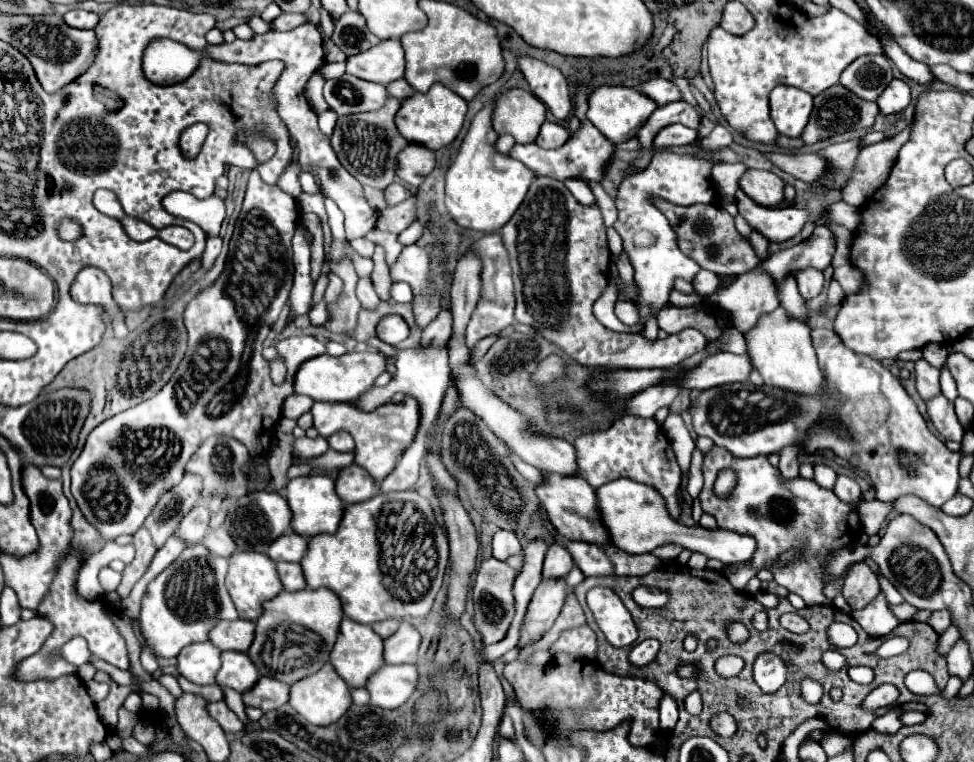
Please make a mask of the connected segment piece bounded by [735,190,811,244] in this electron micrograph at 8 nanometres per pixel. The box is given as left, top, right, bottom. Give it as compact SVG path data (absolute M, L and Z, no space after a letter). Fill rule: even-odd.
M737 190L737 206L739 214L747 220L747 224L757 230L761 236L765 236L771 244L787 242L793 236L797 236L805 222L811 220L811 212L805 208L783 208L783 210L769 210L745 196L741 190Z

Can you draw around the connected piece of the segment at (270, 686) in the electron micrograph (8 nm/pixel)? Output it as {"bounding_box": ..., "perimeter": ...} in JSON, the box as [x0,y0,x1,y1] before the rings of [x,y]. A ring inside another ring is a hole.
{"bounding_box":[243,676,289,712],"perimeter":[[[267,676],[259,678],[257,684],[243,694],[245,706],[253,706],[253,708],[259,708],[263,712],[277,710],[287,700],[289,700],[289,686],[281,684],[279,680],[267,678]]]}

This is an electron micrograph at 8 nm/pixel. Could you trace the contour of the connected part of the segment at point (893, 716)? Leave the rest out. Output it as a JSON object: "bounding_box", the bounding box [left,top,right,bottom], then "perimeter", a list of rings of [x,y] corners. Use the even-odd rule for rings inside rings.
{"bounding_box":[873,710,901,734],"perimeter":[[[889,710],[887,714],[879,716],[875,722],[873,722],[873,728],[881,734],[895,734],[899,728],[901,728],[901,720],[899,720],[899,710]]]}

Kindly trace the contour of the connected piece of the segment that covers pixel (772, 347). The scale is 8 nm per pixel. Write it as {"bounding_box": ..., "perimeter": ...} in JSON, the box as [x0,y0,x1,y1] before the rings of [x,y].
{"bounding_box":[745,308,825,398],"perimeter":[[[777,308],[775,312],[763,316],[757,322],[757,326],[751,332],[747,332],[745,336],[747,354],[751,356],[753,368],[759,370],[765,384],[781,390],[789,390],[793,394],[811,396],[811,398],[819,398],[825,394],[823,392],[825,378],[817,364],[817,356],[815,356],[809,332],[811,328],[807,324],[787,318],[783,308]]]}

